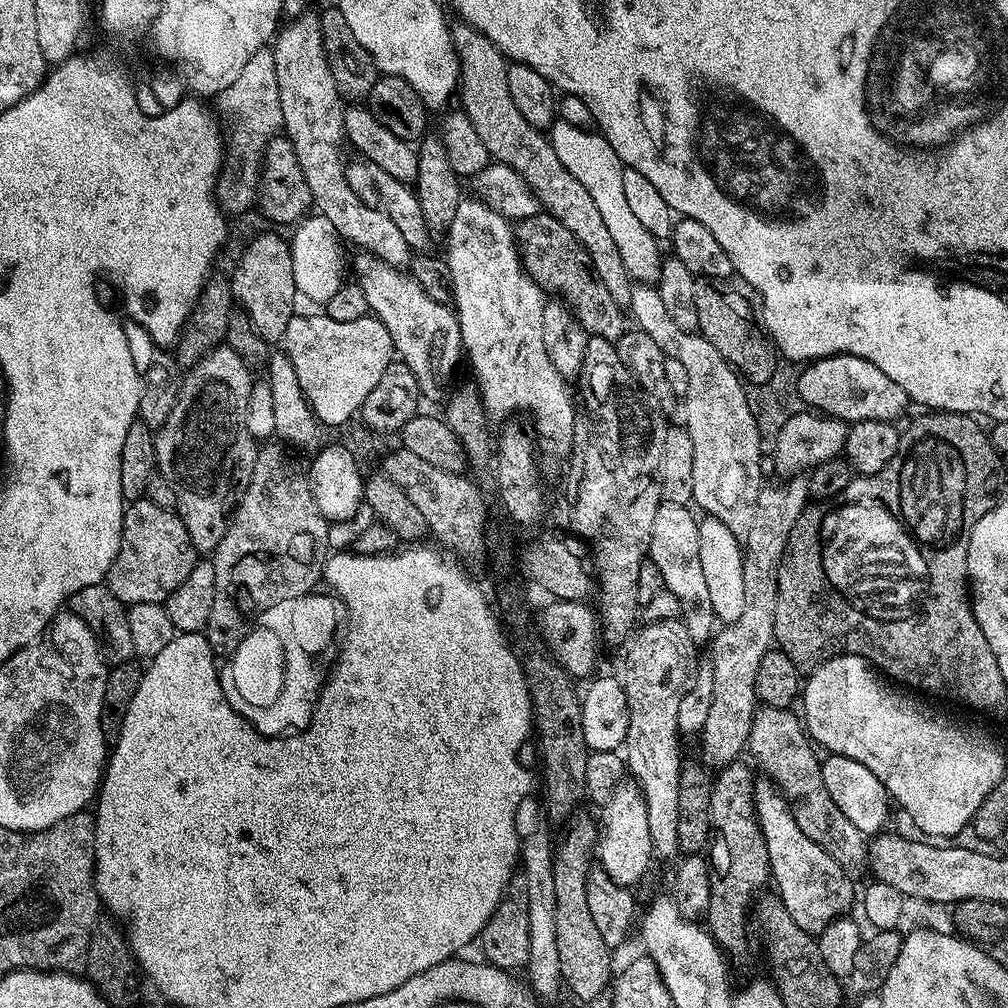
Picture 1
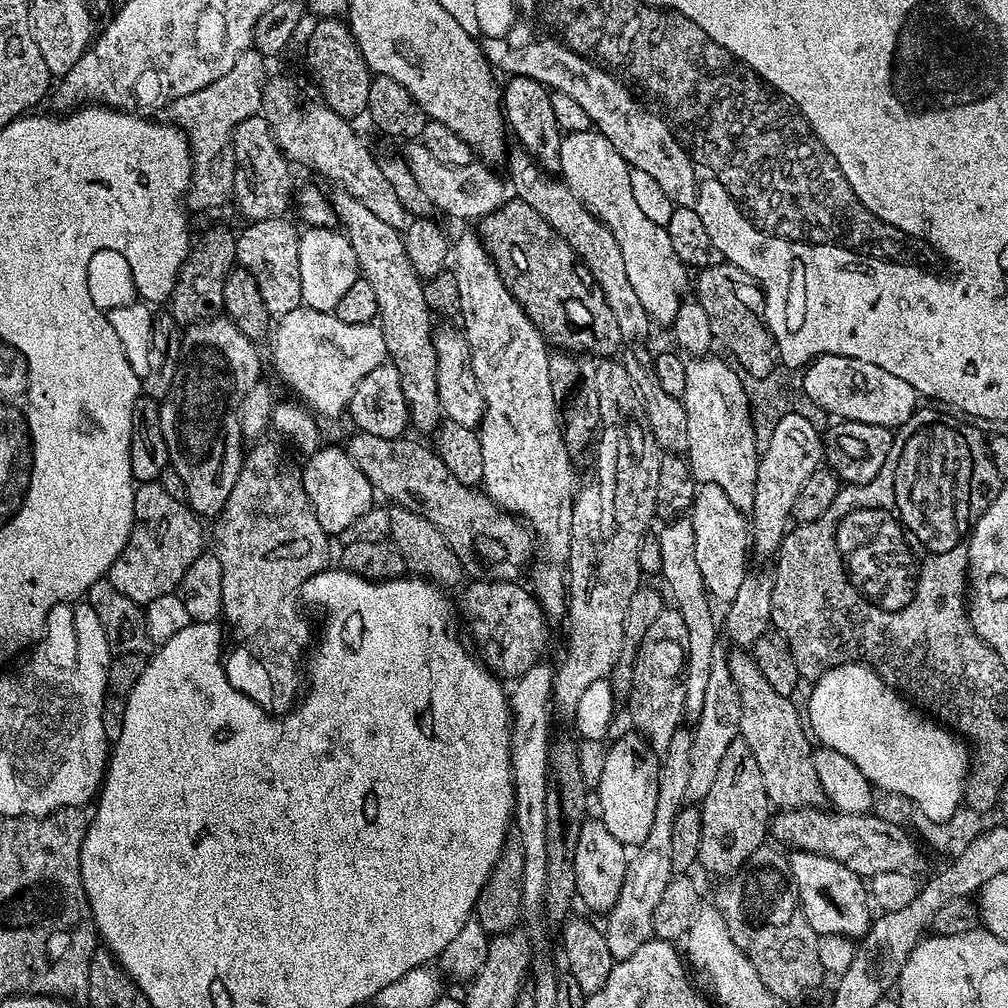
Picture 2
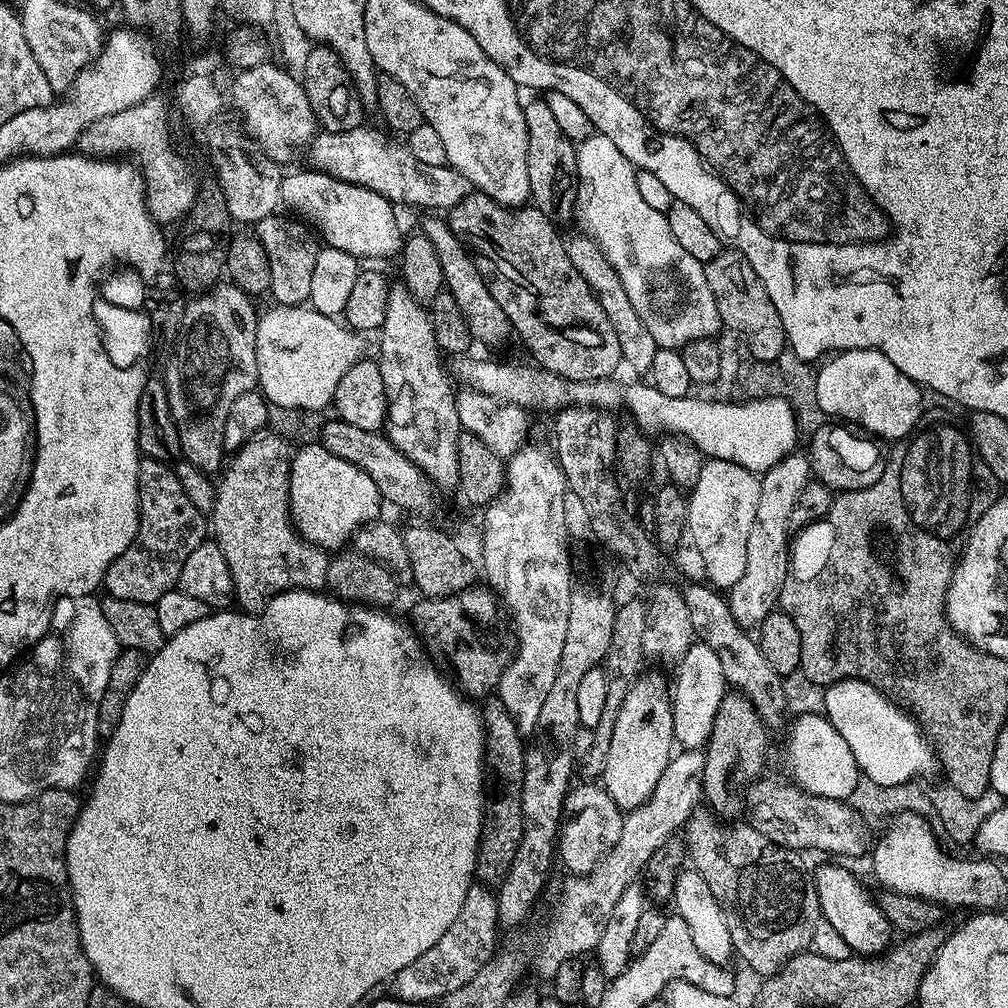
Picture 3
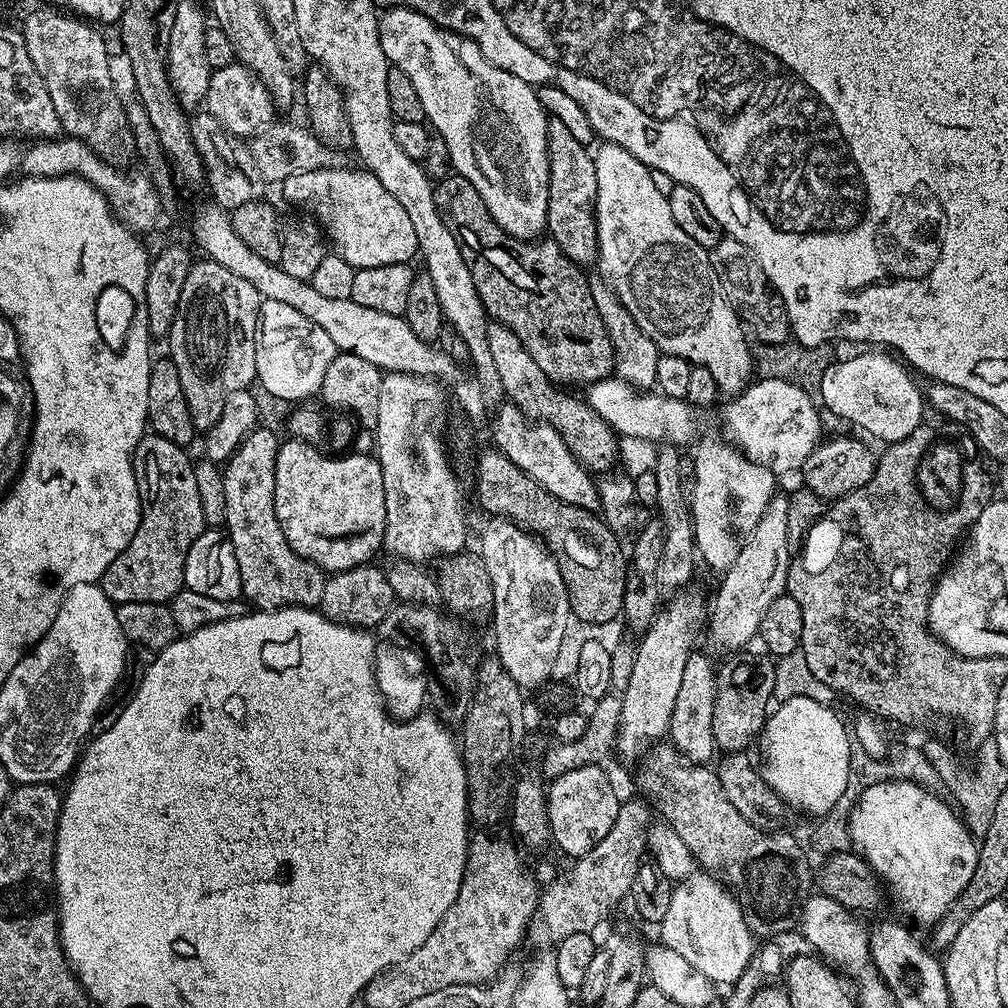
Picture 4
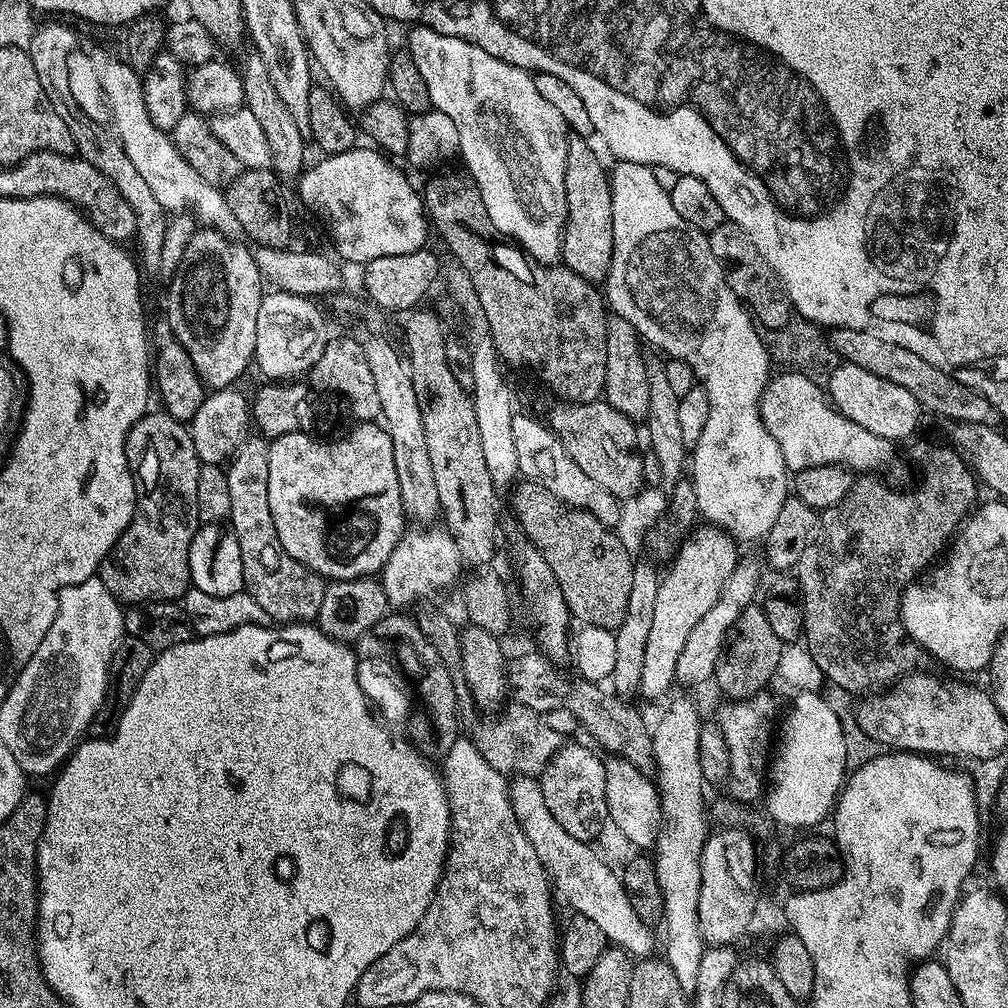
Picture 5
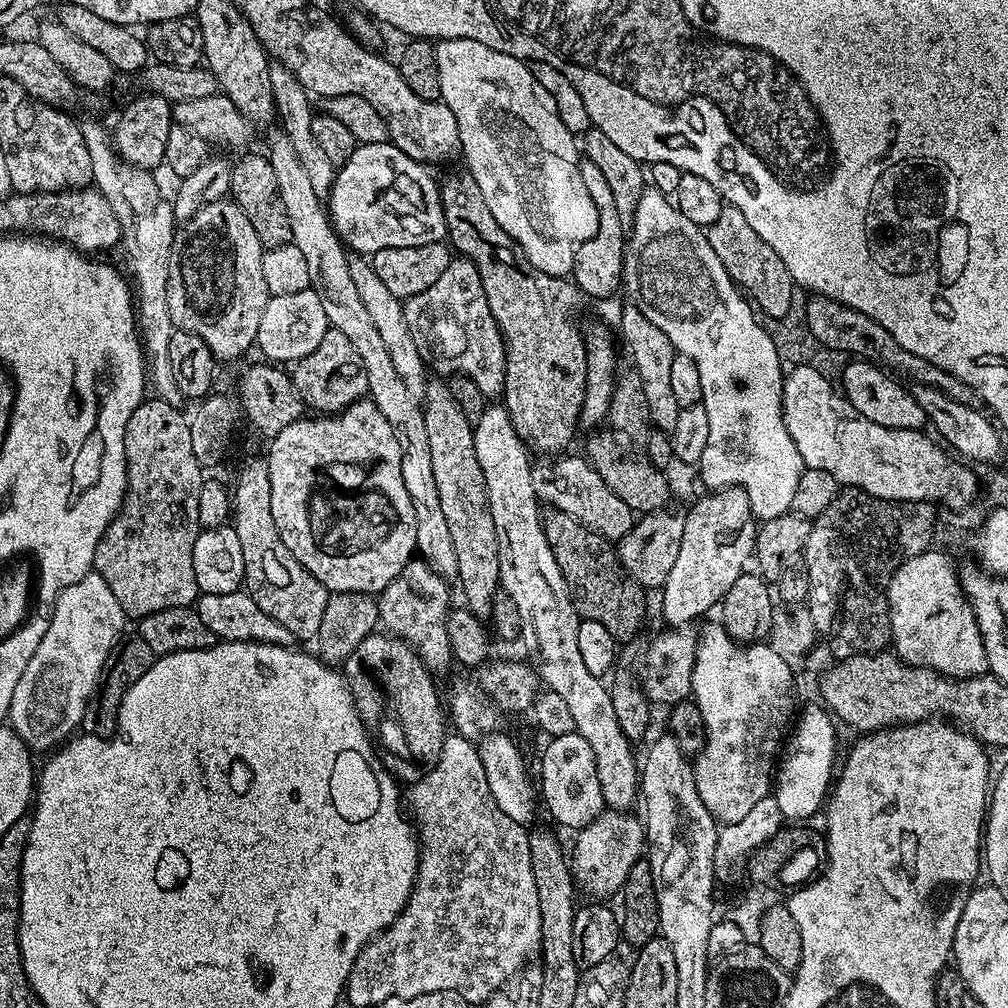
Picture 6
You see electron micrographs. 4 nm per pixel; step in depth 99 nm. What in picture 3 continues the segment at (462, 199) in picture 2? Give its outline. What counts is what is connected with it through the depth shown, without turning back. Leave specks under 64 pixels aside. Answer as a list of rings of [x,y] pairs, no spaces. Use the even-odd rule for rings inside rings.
[[[361,126],[345,132],[317,131],[311,145],[312,160],[317,169],[351,184],[360,184],[391,200],[393,205],[413,204],[422,210],[447,210],[458,206],[470,191],[468,180],[456,168],[422,166],[408,149],[407,143],[387,140],[376,128]]]

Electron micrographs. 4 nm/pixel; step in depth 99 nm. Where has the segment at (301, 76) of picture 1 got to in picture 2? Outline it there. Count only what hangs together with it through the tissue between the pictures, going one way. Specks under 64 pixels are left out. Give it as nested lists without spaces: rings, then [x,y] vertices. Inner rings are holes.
[[[343,190],[331,193],[330,203],[342,225],[344,235],[348,237],[350,245],[357,254],[357,266],[359,275],[370,286],[374,286],[374,295],[378,298],[378,327],[386,338],[386,350],[388,360],[398,370],[398,378],[402,380],[402,394],[406,394],[408,403],[408,419],[413,429],[420,432],[431,433],[440,427],[442,413],[440,411],[440,399],[438,398],[438,374],[436,373],[436,347],[432,341],[434,335],[434,314],[426,306],[424,297],[424,285],[419,275],[414,270],[410,258],[406,258],[406,246],[401,229],[394,226],[386,226],[378,214],[370,214],[362,202],[358,202],[351,194]]]

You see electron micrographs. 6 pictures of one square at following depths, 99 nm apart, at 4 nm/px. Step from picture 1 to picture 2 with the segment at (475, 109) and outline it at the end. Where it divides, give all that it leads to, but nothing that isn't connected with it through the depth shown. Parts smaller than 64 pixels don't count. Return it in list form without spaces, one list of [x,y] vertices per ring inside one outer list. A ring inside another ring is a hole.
[[[516,148],[507,155],[508,182],[513,195],[528,206],[532,206],[542,218],[550,222],[552,229],[557,230],[576,252],[576,257],[589,274],[591,281],[602,290],[606,298],[606,304],[614,313],[617,319],[618,330],[621,341],[628,344],[645,343],[652,327],[652,319],[645,310],[642,302],[639,301],[638,294],[634,291],[634,286],[630,283],[630,278],[626,273],[626,262],[623,261],[622,250],[619,249],[618,242],[614,239],[614,234],[610,233],[605,226],[576,195],[569,190],[564,181],[557,177],[550,177],[536,163],[528,152],[522,148]]]

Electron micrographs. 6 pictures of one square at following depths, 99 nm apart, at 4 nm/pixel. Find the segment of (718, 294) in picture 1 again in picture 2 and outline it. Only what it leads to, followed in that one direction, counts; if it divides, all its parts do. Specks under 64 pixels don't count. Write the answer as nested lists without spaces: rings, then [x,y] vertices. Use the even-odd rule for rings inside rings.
[[[721,262],[709,268],[701,268],[695,273],[694,299],[700,303],[702,310],[706,310],[706,318],[710,318],[713,341],[719,347],[721,344],[733,356],[731,359],[746,376],[748,374],[766,380],[776,370],[772,365],[775,349],[768,338],[768,333],[764,332],[755,317],[744,308],[745,297],[741,294],[744,294],[749,287],[751,284],[746,273],[738,266]]]

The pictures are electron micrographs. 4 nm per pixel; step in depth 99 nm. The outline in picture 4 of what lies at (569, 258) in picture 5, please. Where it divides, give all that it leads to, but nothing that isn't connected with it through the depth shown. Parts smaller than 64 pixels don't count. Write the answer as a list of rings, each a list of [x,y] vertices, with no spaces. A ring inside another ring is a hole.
[[[548,121],[548,161],[550,162],[550,186],[548,187],[548,226],[551,239],[576,264],[595,265],[598,254],[596,237],[596,191],[598,174],[593,153],[578,138],[570,135],[570,130],[562,122]]]

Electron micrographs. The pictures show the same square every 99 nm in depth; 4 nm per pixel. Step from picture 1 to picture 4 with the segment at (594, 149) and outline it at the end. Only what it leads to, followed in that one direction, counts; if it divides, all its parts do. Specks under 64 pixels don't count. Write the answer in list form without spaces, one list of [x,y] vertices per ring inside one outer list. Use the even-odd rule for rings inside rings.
[[[607,142],[595,149],[598,190],[596,191],[596,237],[598,238],[599,275],[613,288],[638,326],[666,356],[677,356],[697,368],[708,368],[717,393],[735,398],[748,387],[754,376],[753,349],[740,313],[719,291],[720,283],[712,269],[709,249],[698,246],[670,214],[670,202],[654,186],[652,169],[622,146]]]

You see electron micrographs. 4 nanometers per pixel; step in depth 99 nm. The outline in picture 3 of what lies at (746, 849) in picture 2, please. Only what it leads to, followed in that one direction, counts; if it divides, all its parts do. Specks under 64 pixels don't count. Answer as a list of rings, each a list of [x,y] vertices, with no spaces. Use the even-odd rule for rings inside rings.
[[[729,690],[725,692],[722,702],[718,706],[718,714],[714,714],[714,730],[710,734],[706,747],[703,749],[704,754],[704,791],[703,797],[713,804],[721,817],[736,816],[745,811],[746,804],[736,791],[747,789],[748,785],[761,779],[764,772],[764,755],[768,752],[768,735],[769,729],[760,720],[760,715],[754,710],[754,706],[743,696],[742,693]]]

